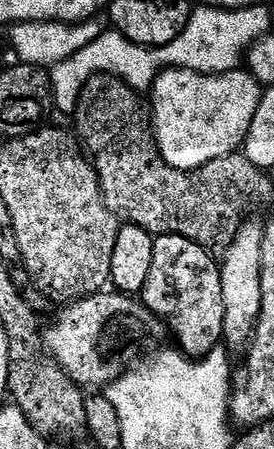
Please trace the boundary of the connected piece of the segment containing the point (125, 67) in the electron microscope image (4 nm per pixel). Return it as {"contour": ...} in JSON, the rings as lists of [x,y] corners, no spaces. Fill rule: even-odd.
{"contour":[[[106,31],[99,33],[95,41],[69,59],[50,70],[51,90],[55,96],[54,108],[60,109],[69,115],[76,112],[76,102],[84,85],[95,74],[111,74],[129,85],[136,91],[147,91],[155,84],[155,49],[148,49],[145,45],[135,45],[129,39],[125,39],[120,33]]]}

